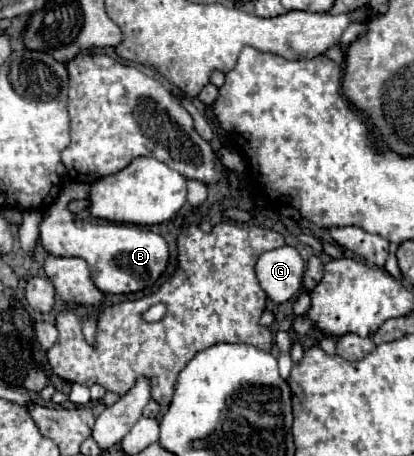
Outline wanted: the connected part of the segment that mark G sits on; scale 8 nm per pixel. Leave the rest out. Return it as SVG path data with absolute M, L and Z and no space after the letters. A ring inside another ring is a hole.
M287 244L257 258L257 280L275 304L287 302L299 292L303 272L305 260L297 248Z

